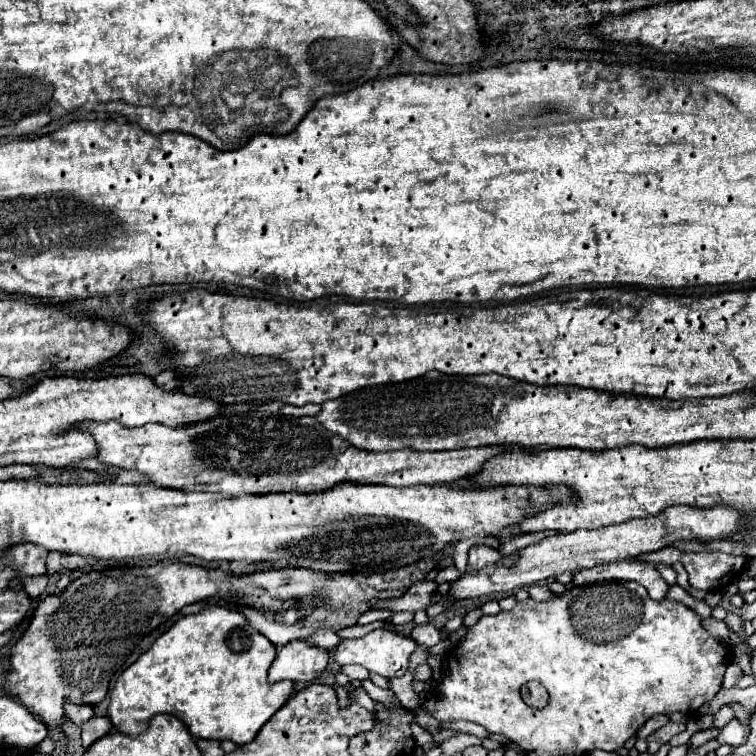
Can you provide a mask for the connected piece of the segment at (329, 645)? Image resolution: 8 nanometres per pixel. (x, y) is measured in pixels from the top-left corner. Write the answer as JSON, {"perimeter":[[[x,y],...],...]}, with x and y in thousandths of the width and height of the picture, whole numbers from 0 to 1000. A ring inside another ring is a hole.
{"perimeter":[[[421,831],[421,833],[415,833],[415,839],[410,839],[410,841],[399,844],[399,847],[410,849],[410,852],[415,852],[421,857],[439,860],[450,849],[450,841],[442,833],[437,833],[437,831]]]}

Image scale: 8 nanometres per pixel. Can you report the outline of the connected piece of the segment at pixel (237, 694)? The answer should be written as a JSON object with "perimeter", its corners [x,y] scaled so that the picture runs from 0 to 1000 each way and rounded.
{"perimeter":[[[288,799],[270,802],[267,810],[254,815],[241,815],[220,833],[201,854],[193,860],[177,878],[172,878],[153,899],[146,918],[140,950],[148,955],[151,966],[167,974],[183,974],[193,966],[196,952],[204,944],[225,942],[238,950],[257,976],[280,976],[280,979],[307,979],[315,987],[331,984],[344,963],[362,947],[365,939],[386,921],[386,902],[354,905],[352,889],[365,870],[365,857],[344,836],[328,828],[325,817],[315,807],[302,807]]]}

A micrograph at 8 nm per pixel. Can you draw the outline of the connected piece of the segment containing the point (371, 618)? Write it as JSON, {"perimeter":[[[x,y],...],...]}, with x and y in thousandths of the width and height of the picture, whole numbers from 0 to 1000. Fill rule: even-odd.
{"perimeter":[[[491,807],[479,812],[474,819],[471,827],[484,827],[496,821],[509,821],[519,813],[513,807]]]}

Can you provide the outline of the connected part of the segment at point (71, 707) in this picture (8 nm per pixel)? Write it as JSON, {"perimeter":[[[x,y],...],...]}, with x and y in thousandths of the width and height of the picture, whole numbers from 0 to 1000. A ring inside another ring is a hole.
{"perimeter":[[[87,929],[85,939],[87,939],[87,947],[90,947],[98,958],[103,958],[103,960],[108,960],[111,955],[116,955],[116,952],[122,952],[122,950],[124,950],[122,937],[119,937],[119,934],[114,934],[114,931],[103,934],[103,931],[90,931],[90,929]]]}

